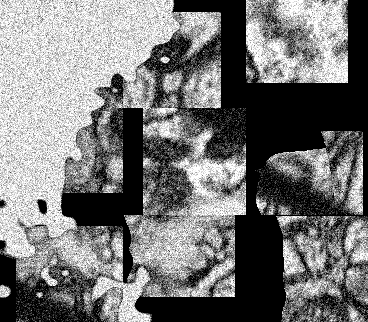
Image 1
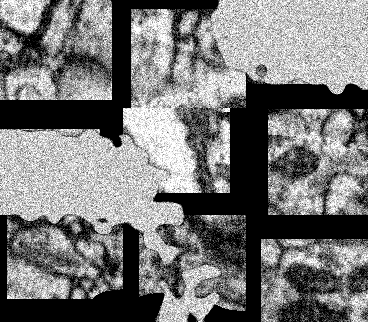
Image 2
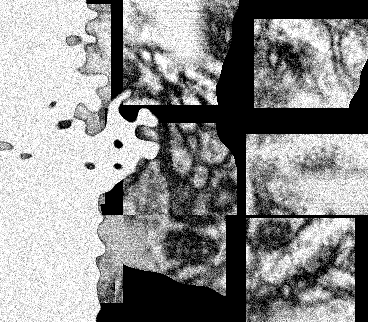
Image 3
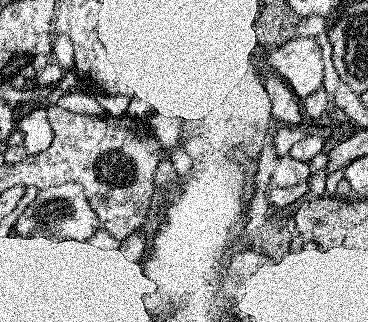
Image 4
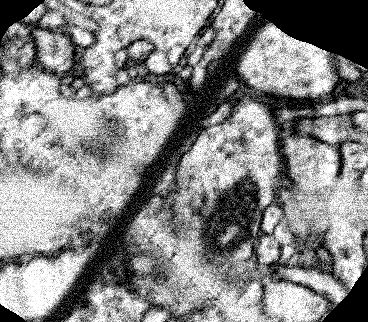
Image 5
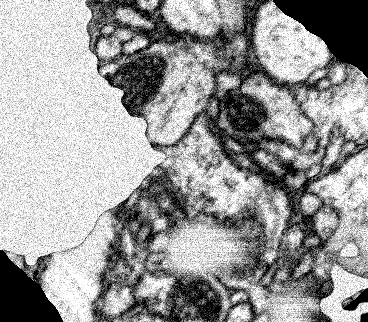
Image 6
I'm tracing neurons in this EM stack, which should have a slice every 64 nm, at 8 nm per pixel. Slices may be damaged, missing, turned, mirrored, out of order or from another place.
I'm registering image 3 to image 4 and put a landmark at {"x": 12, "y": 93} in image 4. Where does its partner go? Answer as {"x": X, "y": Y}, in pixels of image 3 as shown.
{"x": 291, "y": 95}

